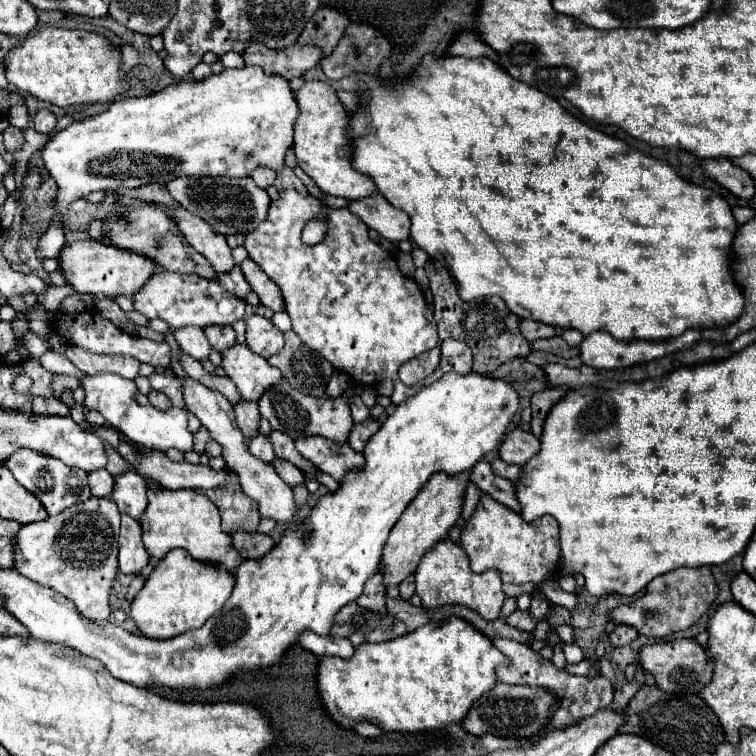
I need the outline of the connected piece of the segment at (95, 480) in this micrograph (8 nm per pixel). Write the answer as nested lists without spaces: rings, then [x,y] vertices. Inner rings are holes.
[[[97,469],[89,473],[89,489],[93,497],[111,497],[113,491],[113,475],[105,469]]]

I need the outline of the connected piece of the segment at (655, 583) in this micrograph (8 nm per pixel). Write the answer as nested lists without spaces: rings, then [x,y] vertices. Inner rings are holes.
[[[709,567],[699,569],[675,569],[671,573],[665,573],[661,577],[655,577],[649,585],[643,597],[635,599],[631,605],[621,605],[609,613],[609,621],[615,625],[631,625],[641,635],[647,637],[667,637],[675,631],[683,631],[699,621],[699,617],[705,613],[705,609],[715,601],[717,597],[717,585],[709,571]]]

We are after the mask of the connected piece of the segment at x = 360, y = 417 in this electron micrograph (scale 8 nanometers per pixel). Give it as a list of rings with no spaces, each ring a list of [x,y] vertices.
[[[353,397],[351,399],[351,415],[353,415],[353,419],[355,419],[355,423],[363,423],[363,421],[367,421],[369,419],[369,407],[365,407],[365,403],[361,401],[361,397]]]

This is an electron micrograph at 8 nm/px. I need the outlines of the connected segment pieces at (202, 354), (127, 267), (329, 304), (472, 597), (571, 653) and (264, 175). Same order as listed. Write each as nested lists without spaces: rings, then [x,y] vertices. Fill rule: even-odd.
[[[181,327],[175,331],[175,339],[179,347],[197,361],[207,359],[207,355],[211,353],[211,345],[207,343],[207,337],[203,335],[201,327]]]
[[[93,239],[85,241],[75,241],[71,245],[65,245],[59,253],[59,267],[61,273],[77,293],[87,293],[87,295],[105,295],[105,297],[117,297],[117,295],[135,295],[139,285],[149,279],[157,265],[149,257],[141,257],[133,251],[127,249],[117,249]]]
[[[285,189],[279,193],[277,199],[271,201],[267,219],[245,237],[243,247],[247,249],[249,257],[269,275],[273,283],[279,285],[283,299],[285,299],[285,311],[291,317],[293,331],[301,337],[301,341],[311,347],[313,351],[319,351],[335,369],[345,371],[351,375],[357,383],[363,385],[375,385],[383,379],[391,379],[395,383],[393,391],[393,403],[399,405],[405,399],[413,397],[421,387],[437,381],[445,373],[461,373],[467,375],[471,371],[471,349],[463,341],[443,341],[441,349],[441,361],[439,367],[421,383],[417,385],[403,385],[399,379],[399,367],[417,357],[419,353],[425,353],[433,349],[439,343],[437,325],[433,319],[433,311],[427,307],[425,297],[417,283],[411,277],[405,277],[399,269],[391,253],[387,253],[383,247],[379,247],[371,237],[367,225],[351,215],[347,207],[341,209],[329,209],[329,231],[325,241],[317,245],[305,245],[301,241],[301,231],[307,221],[311,221],[321,211],[321,201],[311,195],[301,195],[295,189]]]
[[[443,539],[435,543],[435,547],[431,547],[427,555],[423,555],[415,571],[415,585],[417,585],[417,595],[423,599],[423,607],[427,609],[435,609],[441,605],[465,605],[477,611],[487,621],[493,621],[501,615],[505,593],[501,589],[499,573],[495,569],[489,569],[485,573],[473,573],[469,567],[467,553],[451,539]]]
[[[565,643],[563,653],[565,653],[567,663],[579,663],[579,661],[585,659],[585,655],[583,655],[583,651],[581,651],[581,647],[577,643]]]
[[[257,167],[257,169],[251,173],[251,179],[253,179],[259,187],[267,189],[267,187],[273,185],[273,181],[275,181],[275,171],[269,169],[269,167]]]

